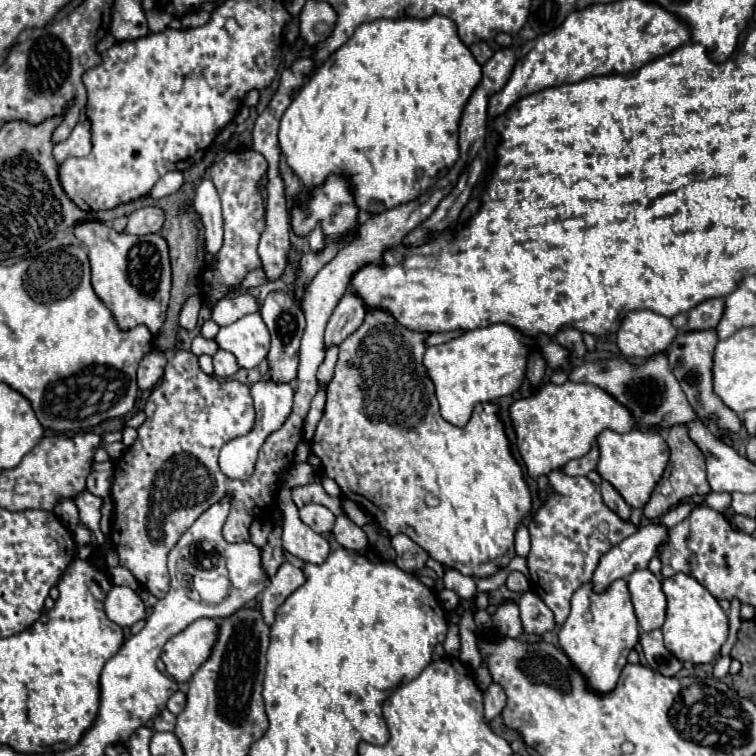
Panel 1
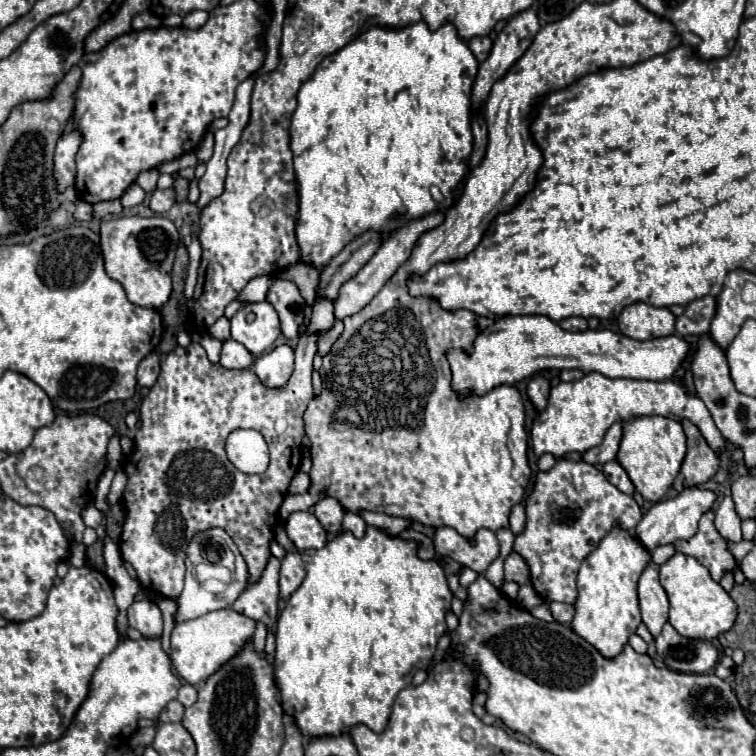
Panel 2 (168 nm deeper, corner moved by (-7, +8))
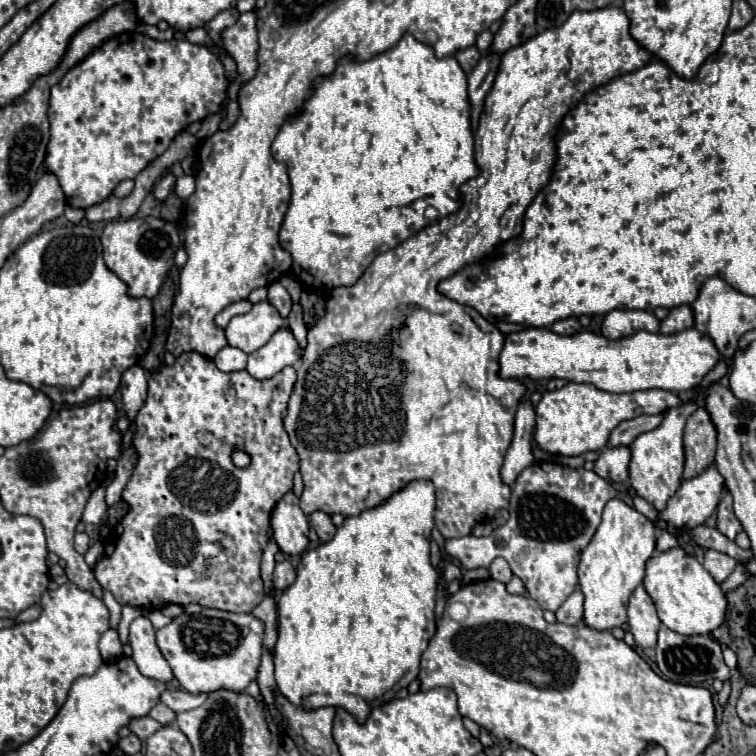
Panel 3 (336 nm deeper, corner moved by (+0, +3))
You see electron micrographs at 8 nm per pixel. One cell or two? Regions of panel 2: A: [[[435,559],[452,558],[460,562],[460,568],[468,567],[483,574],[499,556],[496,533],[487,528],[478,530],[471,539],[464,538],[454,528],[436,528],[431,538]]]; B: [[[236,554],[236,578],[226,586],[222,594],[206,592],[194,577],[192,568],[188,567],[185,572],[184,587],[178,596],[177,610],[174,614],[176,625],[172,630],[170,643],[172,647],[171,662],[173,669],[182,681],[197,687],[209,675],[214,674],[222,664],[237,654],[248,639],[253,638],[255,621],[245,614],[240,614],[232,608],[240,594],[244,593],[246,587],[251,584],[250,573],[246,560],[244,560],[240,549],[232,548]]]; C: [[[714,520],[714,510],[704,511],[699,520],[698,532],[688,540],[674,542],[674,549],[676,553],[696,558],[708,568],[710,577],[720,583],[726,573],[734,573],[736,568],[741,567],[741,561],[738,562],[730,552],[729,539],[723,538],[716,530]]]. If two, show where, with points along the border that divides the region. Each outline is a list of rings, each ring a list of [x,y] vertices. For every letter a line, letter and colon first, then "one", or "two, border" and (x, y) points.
A: one
B: two, border (231, 607), (208, 611), (176, 624)
C: one

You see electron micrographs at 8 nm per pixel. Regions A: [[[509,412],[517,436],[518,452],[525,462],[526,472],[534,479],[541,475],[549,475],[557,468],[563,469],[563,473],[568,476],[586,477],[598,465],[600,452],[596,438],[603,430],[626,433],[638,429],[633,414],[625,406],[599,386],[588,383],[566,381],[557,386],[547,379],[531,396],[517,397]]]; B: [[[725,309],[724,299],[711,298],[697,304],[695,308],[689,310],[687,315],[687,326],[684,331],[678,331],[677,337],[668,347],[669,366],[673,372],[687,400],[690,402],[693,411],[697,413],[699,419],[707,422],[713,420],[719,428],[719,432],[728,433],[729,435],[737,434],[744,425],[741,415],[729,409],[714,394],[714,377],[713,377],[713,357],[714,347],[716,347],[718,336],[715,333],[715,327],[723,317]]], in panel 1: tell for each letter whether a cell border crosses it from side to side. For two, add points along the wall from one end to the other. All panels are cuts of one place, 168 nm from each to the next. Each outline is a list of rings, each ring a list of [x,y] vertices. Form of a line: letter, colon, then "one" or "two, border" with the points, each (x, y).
A: two, border (595, 442), (586, 453), (581, 457), (571, 459), (563, 468)
B: two, border (714, 329), (699, 330), (685, 330)

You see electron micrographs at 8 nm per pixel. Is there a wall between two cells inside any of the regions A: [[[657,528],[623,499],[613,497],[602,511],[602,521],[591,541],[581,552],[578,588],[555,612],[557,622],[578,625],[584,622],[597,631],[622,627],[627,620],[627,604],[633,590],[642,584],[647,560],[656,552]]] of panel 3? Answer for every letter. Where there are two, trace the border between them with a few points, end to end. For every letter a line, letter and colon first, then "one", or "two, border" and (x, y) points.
A: two, border (579, 586), (584, 597), (583, 620)

